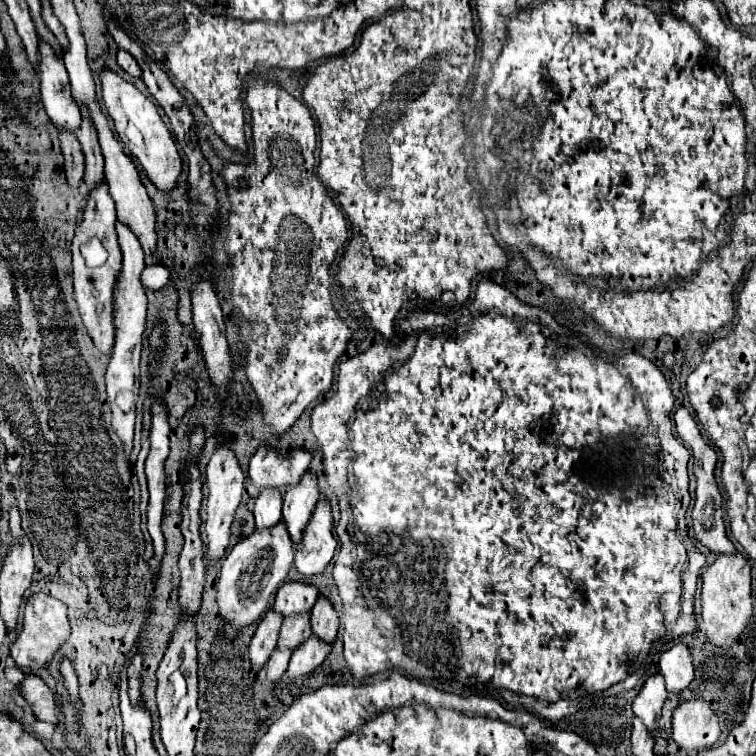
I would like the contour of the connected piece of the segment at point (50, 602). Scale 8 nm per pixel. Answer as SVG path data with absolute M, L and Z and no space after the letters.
M34 593L28 597L22 631L12 643L10 655L16 661L16 665L22 669L40 669L50 661L54 651L60 649L60 645L68 639L68 635L70 635L70 623L68 623L66 607L62 605L62 601L44 593Z

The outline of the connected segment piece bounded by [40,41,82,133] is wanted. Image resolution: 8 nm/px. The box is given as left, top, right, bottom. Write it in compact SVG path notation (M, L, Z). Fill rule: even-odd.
M40 41L40 93L42 93L42 103L52 119L52 123L68 133L78 131L82 123L82 113L72 99L70 93L70 81L66 67L62 59L58 59L52 51L50 45Z

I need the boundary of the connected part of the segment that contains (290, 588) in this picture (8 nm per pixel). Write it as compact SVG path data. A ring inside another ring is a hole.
M284 583L276 595L274 611L280 615L310 613L318 599L318 589L304 583Z

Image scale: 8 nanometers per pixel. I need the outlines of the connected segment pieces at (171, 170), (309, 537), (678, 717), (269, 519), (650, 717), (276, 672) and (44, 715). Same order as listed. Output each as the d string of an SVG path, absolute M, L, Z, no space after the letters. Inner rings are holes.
M104 69L100 77L102 77L102 99L104 99L104 105L106 105L108 113L110 113L110 117L114 119L114 127L116 127L118 139L142 163L148 179L158 189L162 189L162 191L172 189L176 185L176 181L178 181L180 171L182 171L182 161L180 161L176 143L172 139L172 133L168 131L168 127L160 119L156 105L146 95L142 95L132 83L124 81L122 77L118 77L114 71ZM130 127L134 127L136 133L140 133L140 135L132 135L128 131Z
M322 497L316 503L312 519L304 531L302 543L296 547L294 565L306 577L320 575L336 553L336 539L332 535L332 513L328 501Z
M692 699L674 709L672 739L680 749L714 747L720 735L718 717L702 699Z
M274 489L260 491L254 507L256 517L256 529L268 529L280 523L282 519L282 495Z
M654 675L650 677L642 691L638 693L638 697L632 703L632 711L636 717L642 719L642 723L646 725L646 729L652 733L658 727L658 719L660 719L660 709L666 701L666 689L664 689L664 679L662 675Z
M274 651L272 653L272 657L268 659L268 663L266 663L266 679L270 681L270 683L276 683L280 677L282 677L282 673L286 671L286 667L288 667L288 661L290 661L290 655L292 653L288 653L288 651Z
M26 673L24 681L20 683L20 693L30 705L32 713L40 721L56 723L58 721L58 705L54 701L54 693L48 689L48 685L34 673Z

